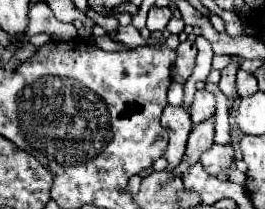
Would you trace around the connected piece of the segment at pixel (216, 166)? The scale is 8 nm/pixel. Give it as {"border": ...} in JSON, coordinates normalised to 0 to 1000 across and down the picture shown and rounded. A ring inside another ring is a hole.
{"border":[[[808,689],[785,727],[770,727],[755,775],[762,775],[770,813],[792,842],[830,842],[883,775],[883,708],[875,708],[875,689],[845,689],[845,699],[838,689]]]}

